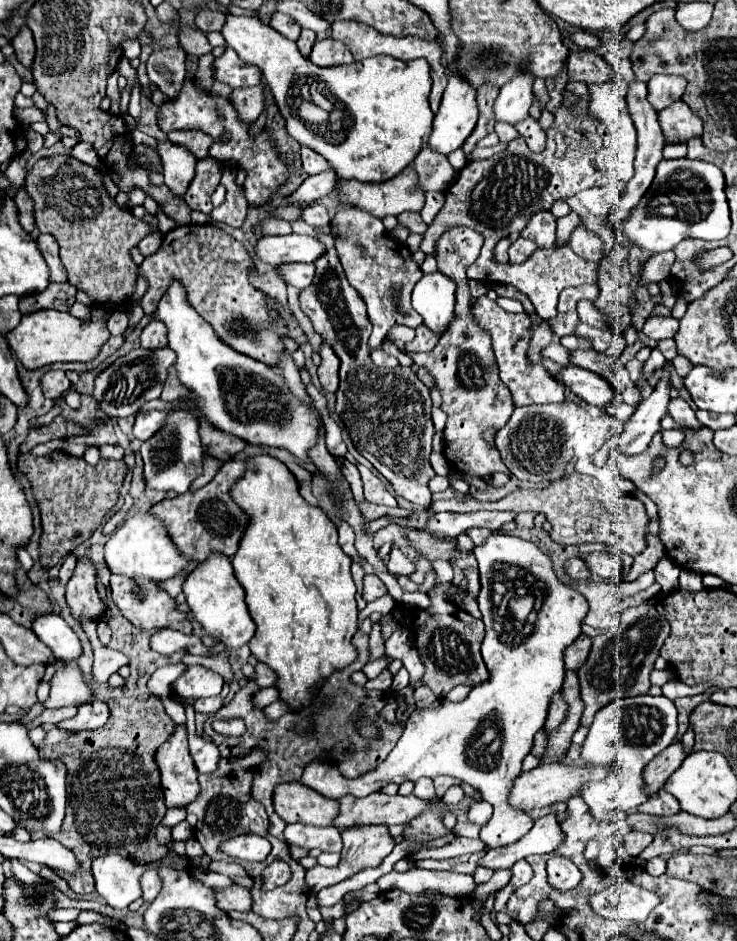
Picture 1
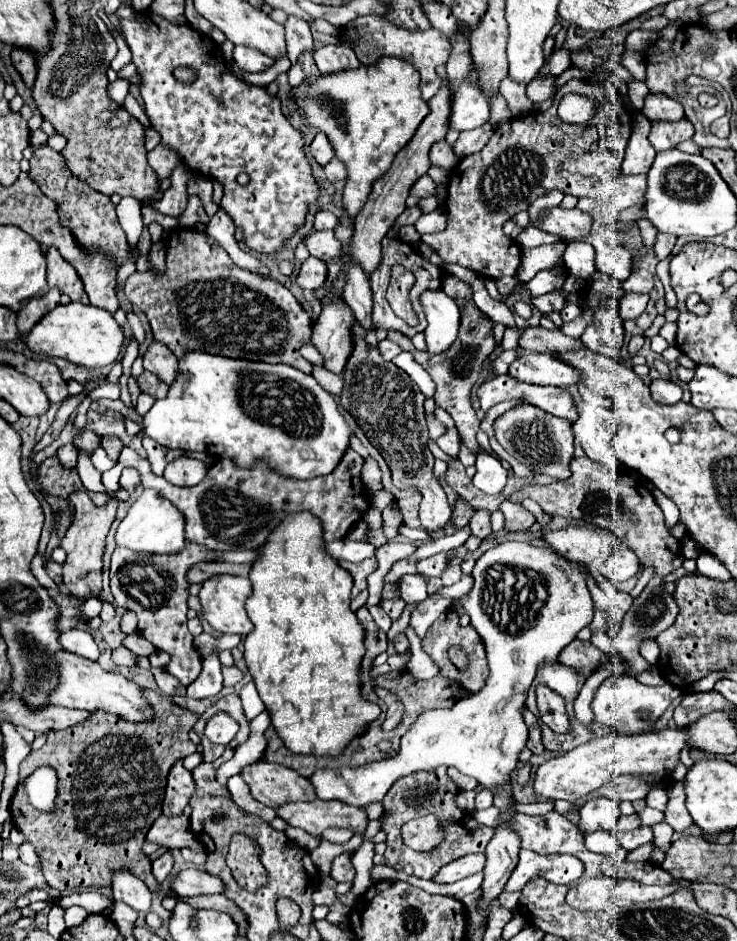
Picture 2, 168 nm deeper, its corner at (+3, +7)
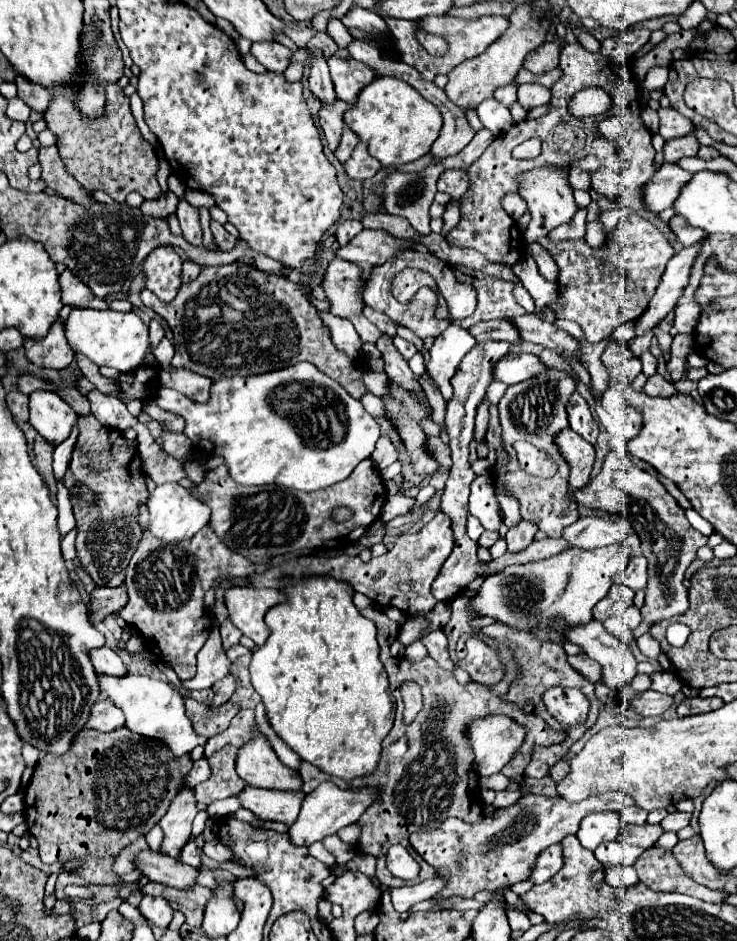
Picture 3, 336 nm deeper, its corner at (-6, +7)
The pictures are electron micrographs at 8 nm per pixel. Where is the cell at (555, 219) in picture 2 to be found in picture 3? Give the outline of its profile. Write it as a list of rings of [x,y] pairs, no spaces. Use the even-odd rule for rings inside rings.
[[[540,167],[520,175],[520,195],[522,199],[526,199],[528,211],[532,213],[532,221],[524,233],[526,243],[536,243],[538,239],[546,237],[554,227],[570,223],[578,211],[578,205],[574,203],[574,197],[572,197],[572,189],[568,187],[566,173],[560,173],[560,169]]]

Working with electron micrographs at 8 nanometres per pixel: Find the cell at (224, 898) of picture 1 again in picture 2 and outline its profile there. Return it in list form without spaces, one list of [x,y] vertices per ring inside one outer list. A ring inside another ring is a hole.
[[[187,869],[173,877],[171,891],[181,897],[213,895],[213,893],[223,893],[223,881],[199,869]]]

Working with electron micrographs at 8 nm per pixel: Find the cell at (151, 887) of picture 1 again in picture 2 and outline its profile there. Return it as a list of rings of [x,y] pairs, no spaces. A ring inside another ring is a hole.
[[[167,851],[163,855],[159,855],[155,861],[153,861],[153,875],[159,879],[159,881],[165,881],[167,875],[171,873],[173,869],[173,855]]]

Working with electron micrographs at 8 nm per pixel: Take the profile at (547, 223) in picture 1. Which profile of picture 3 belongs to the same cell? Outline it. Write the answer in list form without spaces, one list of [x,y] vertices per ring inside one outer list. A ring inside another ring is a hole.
[[[588,155],[580,161],[574,161],[572,171],[568,173],[568,183],[572,189],[586,189],[590,187],[590,173],[600,167],[600,161],[594,155]]]

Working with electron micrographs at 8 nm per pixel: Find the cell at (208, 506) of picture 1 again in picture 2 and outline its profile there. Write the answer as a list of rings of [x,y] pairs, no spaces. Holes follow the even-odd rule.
[[[125,446],[116,465],[102,474],[102,483],[111,491],[120,488],[120,472],[126,465],[133,465],[143,479],[145,487],[159,491],[163,497],[173,501],[185,515],[185,537],[193,543],[205,545],[213,551],[243,551],[259,549],[265,545],[269,533],[273,533],[283,521],[285,513],[309,511],[323,525],[323,539],[335,541],[343,539],[363,517],[371,505],[371,495],[367,499],[367,489],[361,481],[363,457],[353,449],[345,453],[337,469],[325,477],[315,477],[307,481],[295,481],[279,477],[275,471],[259,463],[253,469],[237,469],[233,461],[219,459],[205,475],[205,479],[195,487],[175,487],[163,477],[151,471],[147,459],[139,457],[133,449]]]

